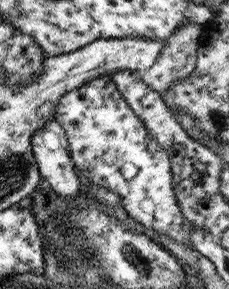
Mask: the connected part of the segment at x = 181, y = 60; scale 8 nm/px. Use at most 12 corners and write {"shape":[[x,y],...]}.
{"shape":[[184,21],[141,75],[161,92],[197,63],[202,25]]}

